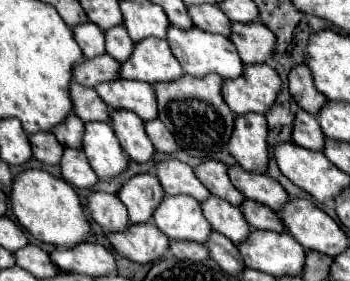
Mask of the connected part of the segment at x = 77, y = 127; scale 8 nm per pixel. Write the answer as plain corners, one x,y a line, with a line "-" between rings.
71,114
65,122
55,126
53,134
65,148
81,148
83,144
83,120
79,120
75,114

